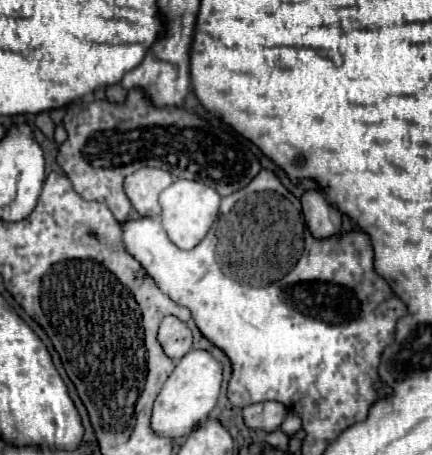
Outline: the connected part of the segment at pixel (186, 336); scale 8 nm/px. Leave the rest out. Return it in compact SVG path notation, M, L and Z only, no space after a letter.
M168 315L160 323L158 341L160 341L164 353L168 357L172 357L174 361L178 361L180 357L184 357L184 353L188 353L192 349L192 331L188 329L188 325L184 321L180 321L174 315Z

